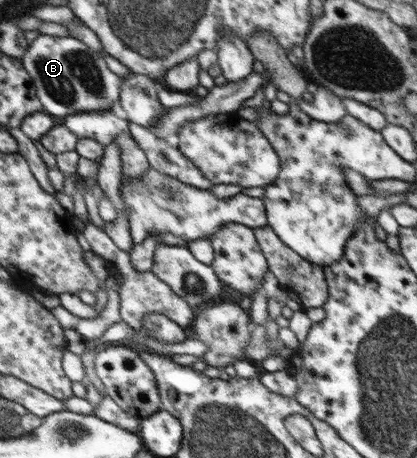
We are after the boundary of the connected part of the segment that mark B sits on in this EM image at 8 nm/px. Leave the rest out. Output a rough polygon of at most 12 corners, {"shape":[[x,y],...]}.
{"shape":[[37,33],[21,61],[44,111],[120,101],[102,50]]}

